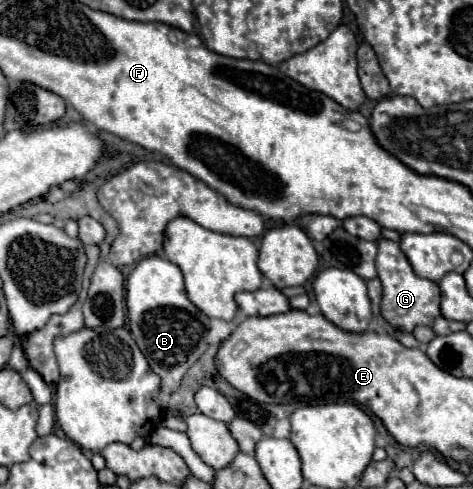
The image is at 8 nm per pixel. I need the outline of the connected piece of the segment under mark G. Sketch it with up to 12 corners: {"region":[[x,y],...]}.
{"region":[[378,241],[382,317],[404,333],[440,317],[438,283]]}

